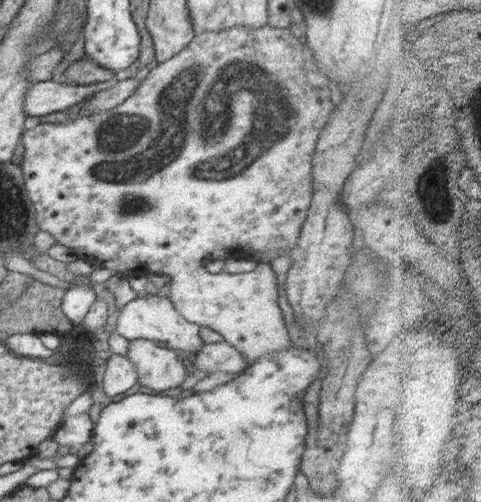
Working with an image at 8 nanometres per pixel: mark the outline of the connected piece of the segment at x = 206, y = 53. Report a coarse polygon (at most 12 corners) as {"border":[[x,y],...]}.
{"border":[[290,28],[201,32],[21,136],[40,230],[217,331],[292,346],[268,263],[333,80]]}

